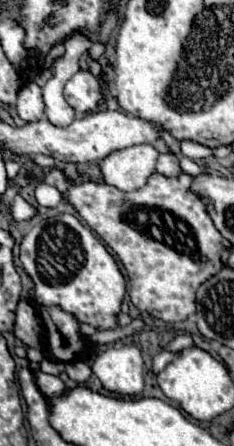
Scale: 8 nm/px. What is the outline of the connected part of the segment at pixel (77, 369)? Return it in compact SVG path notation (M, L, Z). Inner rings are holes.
M73 360L65 364L65 372L69 374L71 380L75 380L77 384L85 384L85 380L91 376L91 368L83 362L83 360Z

